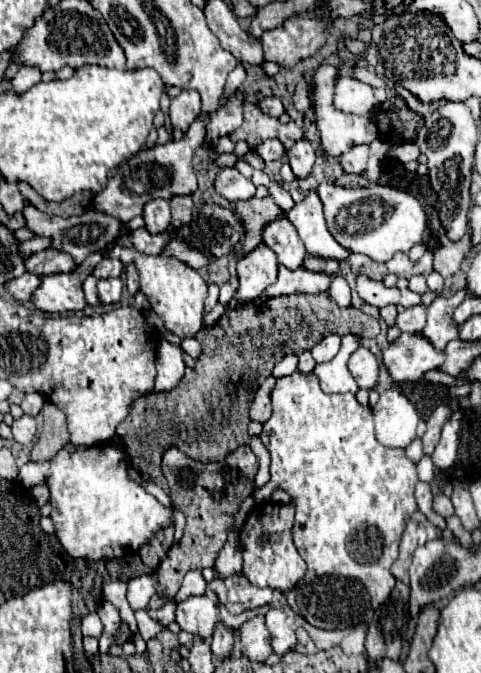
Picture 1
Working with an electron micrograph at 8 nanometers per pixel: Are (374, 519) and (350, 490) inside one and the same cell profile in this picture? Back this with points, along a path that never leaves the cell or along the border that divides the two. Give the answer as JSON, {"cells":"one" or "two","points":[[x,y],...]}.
{"cells":"one","points":[[363,503]]}

